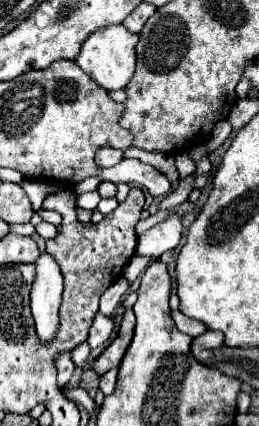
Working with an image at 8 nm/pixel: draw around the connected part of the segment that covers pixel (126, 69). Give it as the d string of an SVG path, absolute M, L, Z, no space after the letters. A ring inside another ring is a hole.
M123 24L99 28L83 42L79 56L75 58L75 64L105 90L125 88L125 84L131 80L131 76L135 72L135 44L137 44L137 40L139 40L139 36L129 32Z

